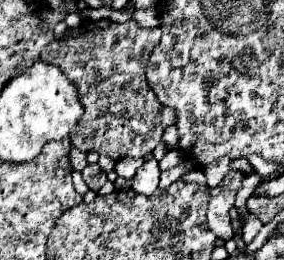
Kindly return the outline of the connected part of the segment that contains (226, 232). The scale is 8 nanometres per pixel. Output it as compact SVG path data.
M230 172L216 188L210 190L208 226L216 236L224 240L230 240L234 236L228 212L234 206L234 198L236 198L238 188L242 186L242 180L244 180L242 172Z

